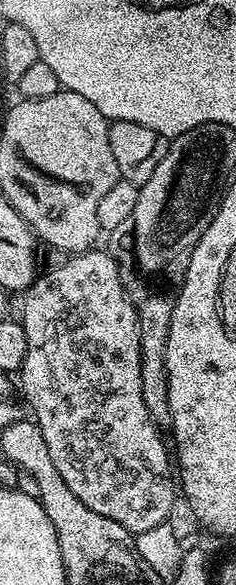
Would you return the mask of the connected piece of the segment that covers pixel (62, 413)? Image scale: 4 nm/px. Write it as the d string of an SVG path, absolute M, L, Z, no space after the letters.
M89 249L73 254L66 265L58 268L47 268L43 273L37 274L36 280L30 284L28 290L23 292L24 299L24 336L26 337L26 357L22 361L18 378L20 378L20 391L32 410L31 418L38 425L43 439L46 441L46 449L50 449L50 457L54 460L54 466L66 485L70 485L70 493L82 501L94 513L102 513L102 517L110 517L110 521L118 521L133 536L146 533L154 529L160 523L165 522L172 511L172 502L178 499L178 491L172 488L174 475L168 472L168 459L170 463L170 447L164 444L160 436L157 420L146 409L146 401L142 401L142 365L140 364L140 330L138 329L138 317L126 289L122 285L120 267L107 250L96 251Z

